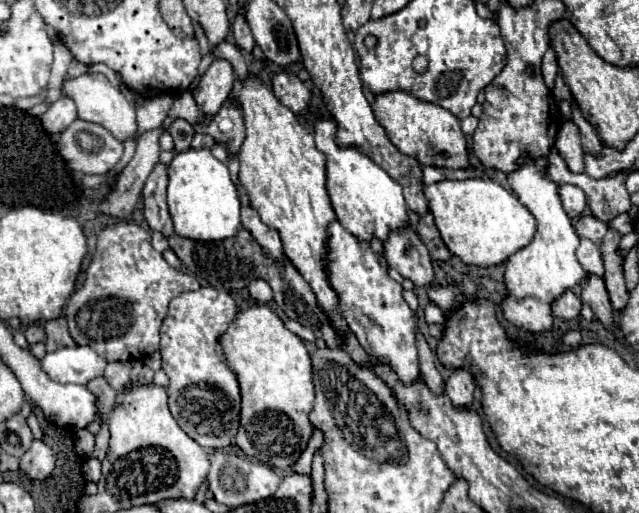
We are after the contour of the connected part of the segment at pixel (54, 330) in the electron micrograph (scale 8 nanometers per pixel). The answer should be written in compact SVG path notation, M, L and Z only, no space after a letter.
M60 316L56 320L46 320L42 326L46 330L46 348L48 350L54 350L54 342L58 342L58 346L74 346L74 340L68 334L66 316Z

